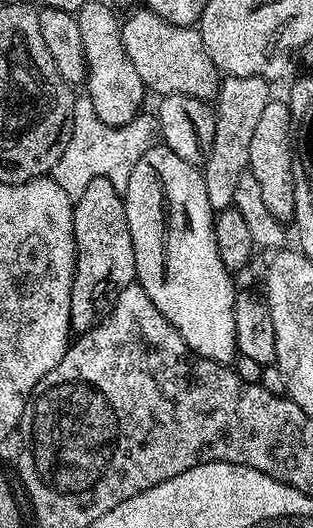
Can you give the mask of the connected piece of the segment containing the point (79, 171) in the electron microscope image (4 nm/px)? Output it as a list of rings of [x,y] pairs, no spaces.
[[[81,95],[73,103],[73,130],[71,139],[59,155],[59,163],[53,168],[52,176],[69,183],[72,177],[90,181],[96,177],[107,179],[114,187],[124,190],[131,179],[135,163],[149,150],[155,141],[155,121],[152,116],[136,116],[133,121],[121,126],[109,126],[99,119],[88,96]]]

